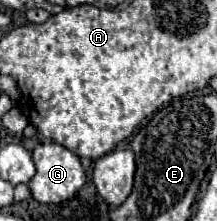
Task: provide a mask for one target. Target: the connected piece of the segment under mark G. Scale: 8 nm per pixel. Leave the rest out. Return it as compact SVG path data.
M43 142L33 150L33 162L37 172L29 182L29 190L41 204L65 202L85 184L79 156L65 146Z

